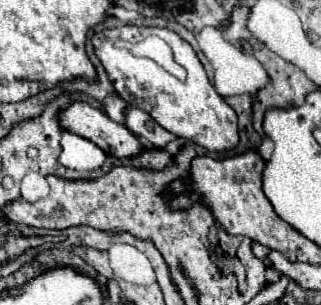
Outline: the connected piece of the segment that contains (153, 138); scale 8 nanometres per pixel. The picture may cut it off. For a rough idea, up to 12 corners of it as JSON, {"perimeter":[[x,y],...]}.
{"perimeter":[[128,107],[126,127],[164,149],[176,139],[146,111]]}

